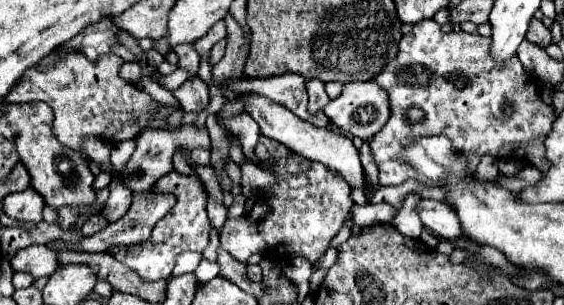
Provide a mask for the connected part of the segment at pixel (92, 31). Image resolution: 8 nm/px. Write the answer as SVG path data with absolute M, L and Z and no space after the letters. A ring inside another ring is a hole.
M109 18L89 24L87 28L83 28L73 40L65 42L63 48L73 48L83 52L89 60L95 60L97 56L109 52L109 46L117 42L117 28L111 24Z

